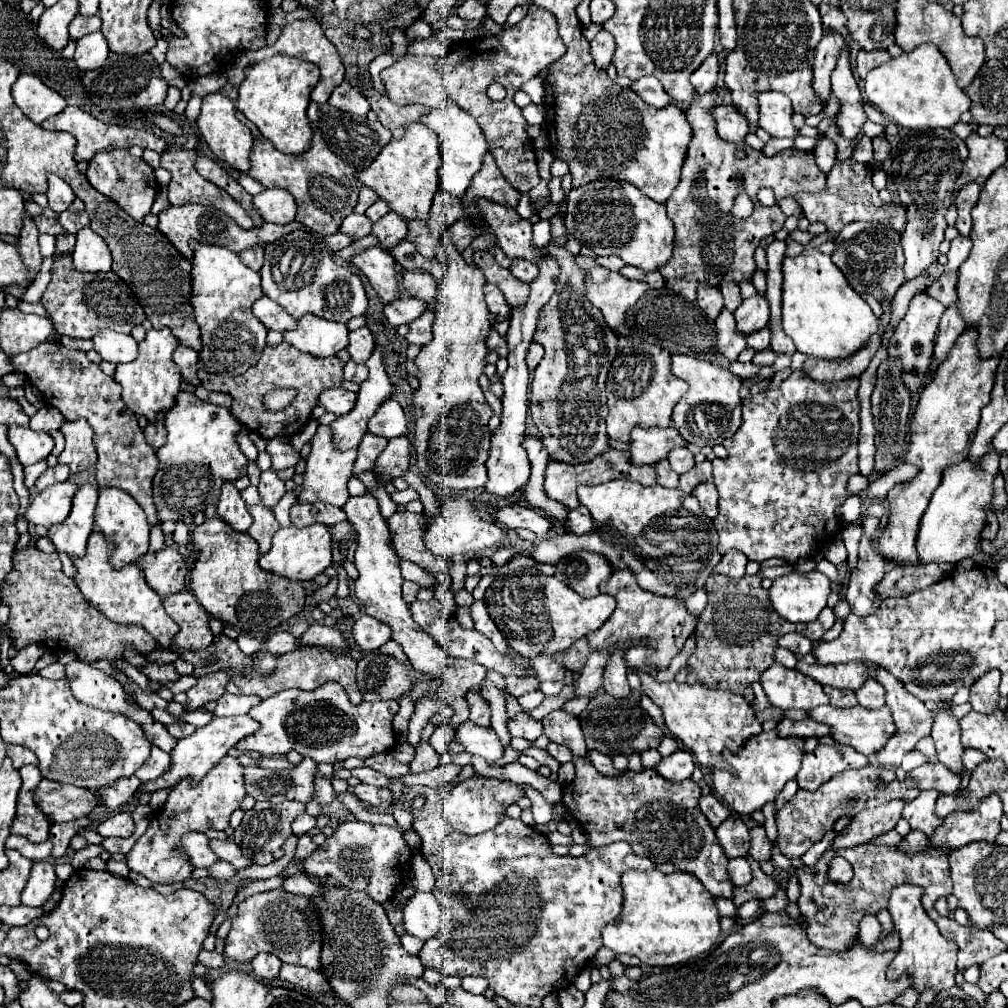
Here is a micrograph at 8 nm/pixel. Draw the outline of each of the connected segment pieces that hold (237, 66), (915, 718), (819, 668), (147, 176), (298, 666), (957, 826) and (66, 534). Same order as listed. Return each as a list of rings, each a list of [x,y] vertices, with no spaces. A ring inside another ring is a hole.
[[[295,20],[295,22],[291,22],[291,24],[287,24],[287,26],[283,28],[281,36],[277,38],[277,42],[275,42],[273,46],[265,46],[265,48],[261,48],[261,50],[257,50],[257,52],[251,52],[251,50],[249,50],[249,52],[239,54],[239,56],[233,60],[233,64],[229,66],[229,70],[227,70],[227,80],[229,80],[231,84],[237,86],[237,84],[241,82],[245,64],[251,64],[251,62],[259,62],[259,60],[271,58],[271,54],[287,54],[287,56],[295,56],[295,58],[313,62],[313,64],[317,64],[317,66],[321,68],[321,80],[319,80],[319,84],[313,88],[313,100],[319,102],[319,104],[325,104],[325,102],[329,100],[331,92],[343,82],[345,68],[343,68],[343,64],[341,64],[341,58],[339,58],[335,46],[327,40],[327,36],[325,36],[325,32],[323,32],[323,28],[319,26],[317,20]]]
[[[875,666],[875,678],[883,684],[885,688],[885,700],[887,700],[887,706],[891,708],[891,714],[893,714],[893,720],[895,720],[895,726],[897,726],[897,732],[895,736],[891,736],[889,744],[877,754],[877,760],[881,766],[887,766],[887,768],[897,768],[901,764],[901,758],[905,752],[913,750],[915,744],[927,736],[933,720],[931,720],[931,712],[927,712],[925,704],[919,700],[919,698],[913,698],[907,690],[905,690],[905,684],[901,680],[897,680],[887,668],[883,666]]]
[[[805,660],[797,662],[797,670],[807,674],[819,684],[829,684],[841,690],[857,690],[863,680],[869,676],[867,664],[807,664]]]
[[[119,148],[119,150],[97,154],[89,162],[85,176],[97,192],[101,192],[107,198],[111,198],[113,202],[117,202],[135,220],[141,222],[151,212],[151,206],[153,206],[153,200],[155,200],[155,190],[157,190],[157,180],[155,180],[153,168],[145,160],[133,158],[129,154],[129,150]]]
[[[303,648],[303,650],[295,650],[295,652],[287,652],[287,654],[279,656],[277,672],[273,672],[273,676],[269,676],[267,680],[249,680],[249,678],[237,674],[237,676],[233,676],[233,682],[241,688],[243,694],[255,694],[259,698],[269,698],[269,696],[273,696],[281,690],[287,690],[287,688],[315,690],[321,684],[325,684],[329,680],[335,680],[347,690],[351,704],[361,704],[363,698],[361,698],[361,692],[357,688],[356,676],[357,662],[350,655],[333,656],[333,654],[329,654],[325,650],[319,650],[319,648]]]
[[[991,794],[979,802],[977,808],[965,812],[953,812],[945,818],[945,822],[933,832],[933,844],[947,846],[949,850],[957,850],[969,842],[985,840],[989,844],[995,842],[995,836],[1001,832],[999,820],[1003,816],[1003,804],[997,794]]]
[[[83,484],[73,496],[73,508],[65,522],[49,528],[49,540],[57,550],[63,550],[73,556],[83,556],[87,538],[95,526],[95,508],[97,508],[99,488],[95,484]]]

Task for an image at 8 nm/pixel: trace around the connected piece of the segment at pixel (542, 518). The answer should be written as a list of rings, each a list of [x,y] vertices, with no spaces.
[[[503,506],[497,512],[497,522],[505,528],[527,528],[535,534],[545,534],[551,528],[551,522],[545,514],[533,510],[533,508],[523,508],[523,506]]]

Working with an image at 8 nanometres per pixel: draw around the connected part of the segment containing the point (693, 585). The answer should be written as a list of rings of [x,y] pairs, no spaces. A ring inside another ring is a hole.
[[[611,480],[597,486],[577,488],[579,502],[585,508],[597,508],[597,526],[587,536],[563,533],[541,540],[531,550],[531,558],[541,564],[557,564],[569,552],[589,550],[603,554],[615,568],[631,568],[641,588],[659,596],[677,596],[687,600],[705,584],[715,564],[721,560],[717,552],[717,530],[711,518],[701,512],[693,494],[663,488],[659,484],[643,488],[629,480]]]

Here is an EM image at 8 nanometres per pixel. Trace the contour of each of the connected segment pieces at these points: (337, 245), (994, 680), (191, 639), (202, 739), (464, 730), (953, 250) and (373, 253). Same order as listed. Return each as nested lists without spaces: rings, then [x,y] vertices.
[[[337,232],[335,236],[329,236],[329,238],[325,238],[327,240],[327,244],[329,244],[329,248],[333,250],[333,252],[339,252],[341,248],[345,248],[345,246],[349,246],[351,242],[353,242],[353,238],[349,236],[349,234],[343,234],[343,232]]]
[[[991,670],[983,676],[979,676],[973,684],[971,684],[971,696],[969,702],[973,706],[973,710],[981,712],[981,714],[989,714],[993,712],[993,708],[997,708],[997,698],[999,698],[999,670]]]
[[[187,590],[171,594],[165,598],[167,614],[179,624],[179,632],[173,638],[173,648],[185,650],[203,650],[213,642],[209,630],[209,614]]]
[[[243,714],[243,716],[233,716],[233,718],[213,718],[207,726],[203,728],[197,728],[191,736],[187,738],[181,738],[175,746],[175,750],[171,752],[171,760],[173,760],[173,768],[167,772],[167,776],[163,778],[157,778],[153,782],[145,782],[139,792],[155,792],[155,790],[161,790],[161,788],[171,788],[175,786],[179,780],[183,778],[193,778],[193,780],[199,780],[201,776],[205,776],[215,764],[219,764],[219,760],[223,756],[227,756],[227,752],[239,742],[243,740],[245,736],[253,734],[255,730],[259,728],[259,722],[253,720],[251,716]]]
[[[467,720],[455,730],[455,738],[465,752],[483,756],[489,764],[497,762],[503,756],[503,746],[493,728],[481,728]]]
[[[957,236],[955,240],[951,240],[951,248],[947,252],[947,270],[959,270],[959,264],[969,256],[971,250],[971,238],[965,236]]]
[[[375,246],[375,248],[363,250],[351,262],[357,268],[361,268],[361,272],[369,278],[371,286],[375,288],[383,304],[391,304],[399,300],[401,290],[399,290],[399,280],[395,274],[395,260],[389,252]]]

